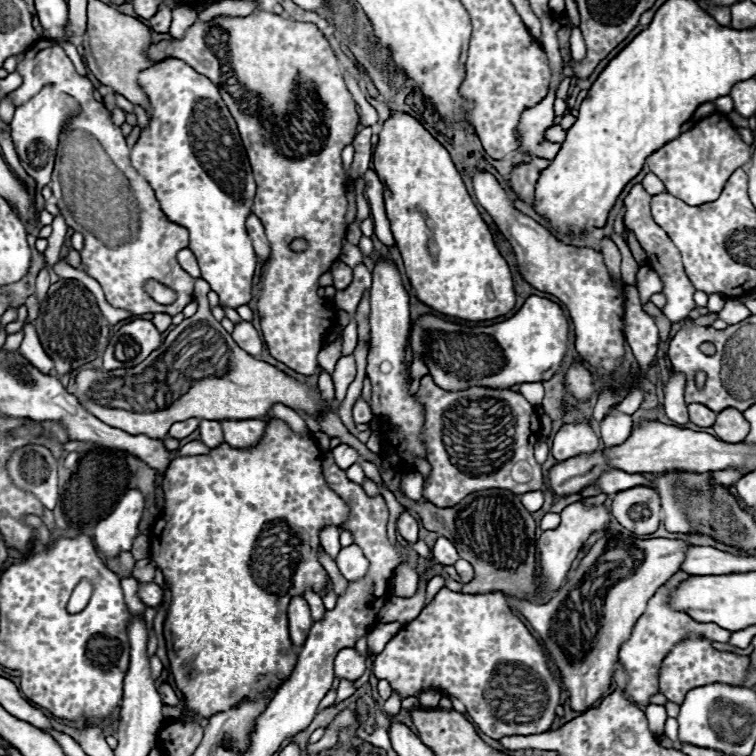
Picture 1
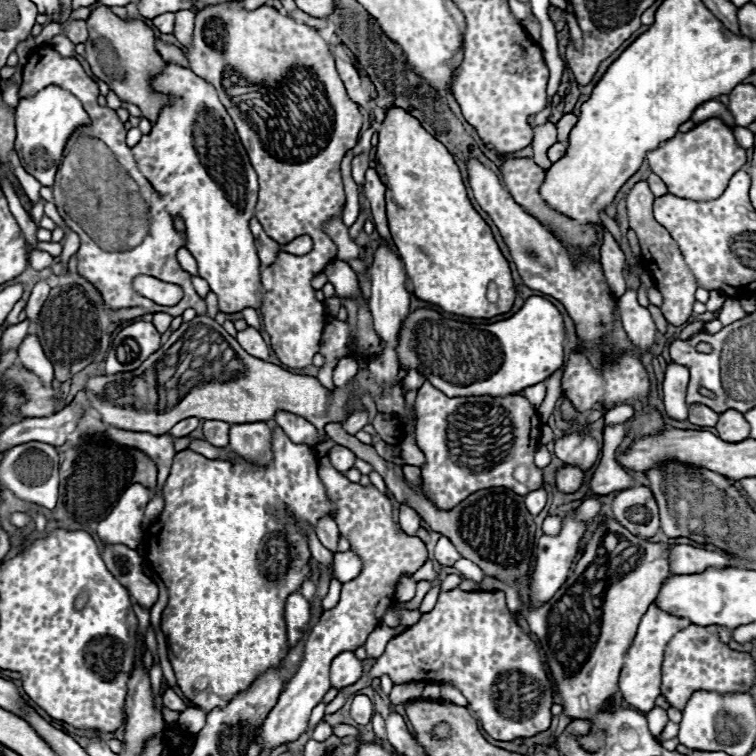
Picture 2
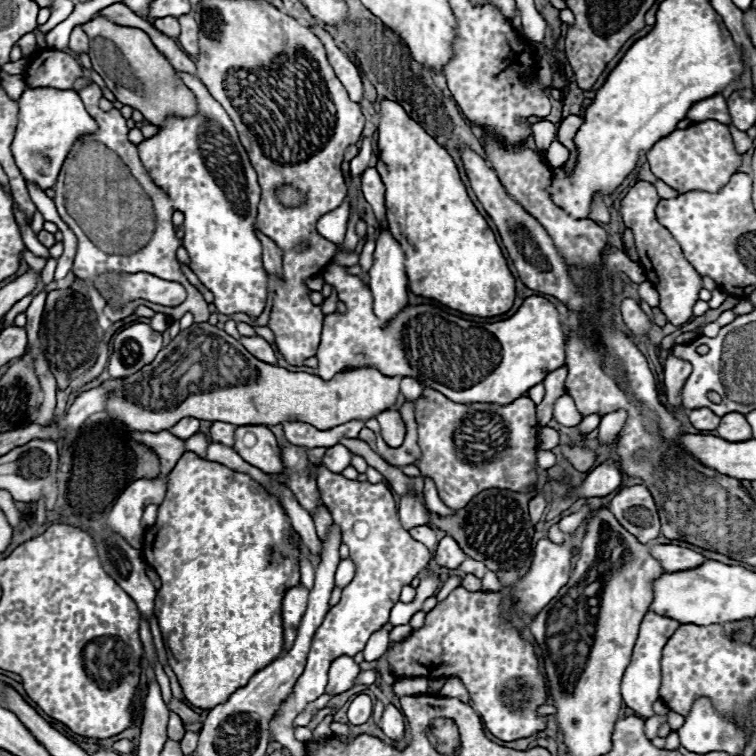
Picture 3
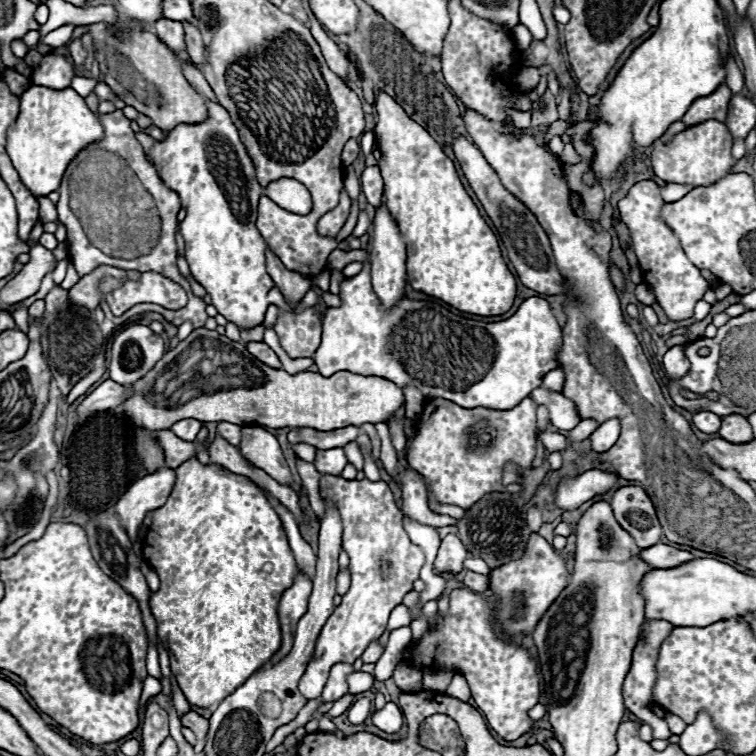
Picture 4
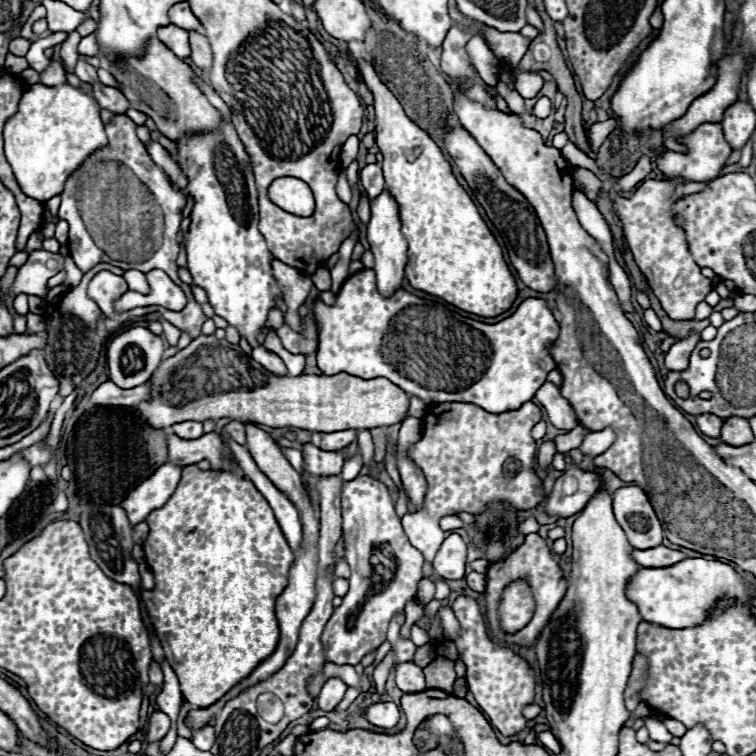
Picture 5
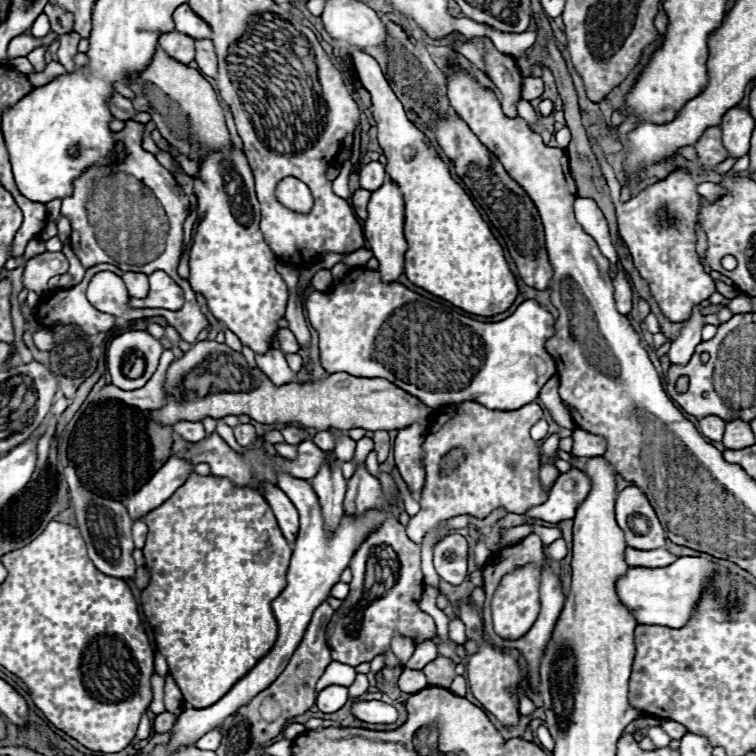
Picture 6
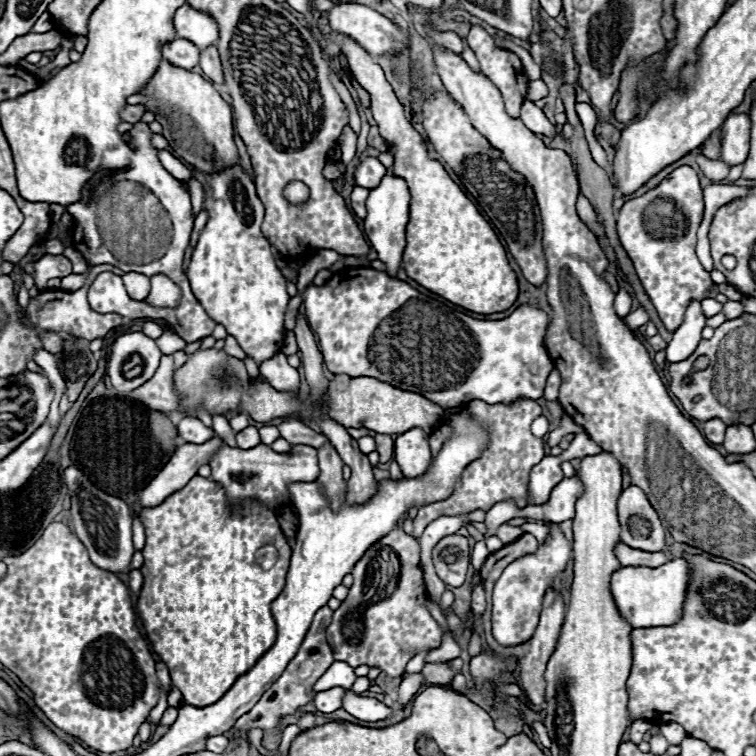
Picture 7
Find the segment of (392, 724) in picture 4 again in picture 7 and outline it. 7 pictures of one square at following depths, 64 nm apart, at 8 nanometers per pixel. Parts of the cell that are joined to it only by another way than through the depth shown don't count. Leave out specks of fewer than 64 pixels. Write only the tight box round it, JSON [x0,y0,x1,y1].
[342,690,392,722]

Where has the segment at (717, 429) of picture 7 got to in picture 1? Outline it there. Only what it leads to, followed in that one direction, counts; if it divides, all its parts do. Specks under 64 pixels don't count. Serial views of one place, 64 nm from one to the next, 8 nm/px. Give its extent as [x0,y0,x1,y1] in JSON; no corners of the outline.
[688,404,716,428]

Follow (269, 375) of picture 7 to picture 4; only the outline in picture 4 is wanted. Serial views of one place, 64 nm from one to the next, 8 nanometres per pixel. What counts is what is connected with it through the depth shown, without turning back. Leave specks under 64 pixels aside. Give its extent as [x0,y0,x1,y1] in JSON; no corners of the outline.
[246,342,280,368]

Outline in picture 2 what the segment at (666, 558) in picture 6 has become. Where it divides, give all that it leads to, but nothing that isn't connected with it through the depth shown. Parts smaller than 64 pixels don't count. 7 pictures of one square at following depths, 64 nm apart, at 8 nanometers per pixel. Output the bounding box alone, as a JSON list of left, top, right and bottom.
[670,544,740,574]

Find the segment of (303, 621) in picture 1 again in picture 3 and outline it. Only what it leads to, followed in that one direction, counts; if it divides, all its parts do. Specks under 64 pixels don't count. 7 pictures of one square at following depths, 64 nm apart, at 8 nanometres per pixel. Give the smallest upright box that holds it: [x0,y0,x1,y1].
[282,584,308,652]

